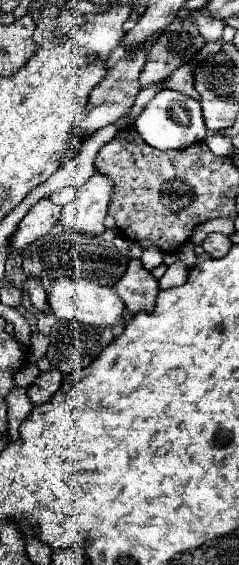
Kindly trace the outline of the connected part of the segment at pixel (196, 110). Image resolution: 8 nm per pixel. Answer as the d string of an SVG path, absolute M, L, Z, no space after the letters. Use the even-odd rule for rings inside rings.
M171 89L155 93L155 97L137 115L133 129L139 131L143 141L147 141L151 147L161 149L161 151L167 151L167 149L179 151L179 149L189 147L191 143L199 143L207 137L207 127L203 123L199 101L195 101L183 93L171 91Z

